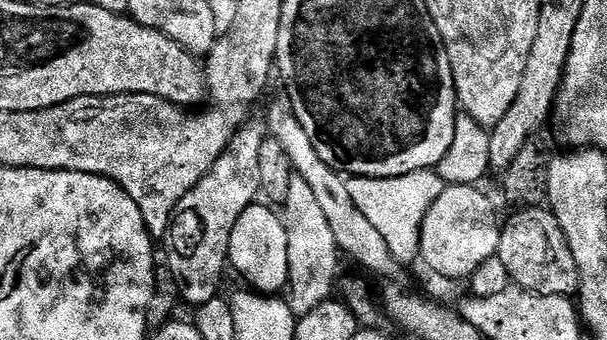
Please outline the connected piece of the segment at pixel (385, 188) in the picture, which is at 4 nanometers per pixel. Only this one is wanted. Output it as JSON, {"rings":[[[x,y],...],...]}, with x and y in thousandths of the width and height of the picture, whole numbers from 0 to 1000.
{"rings":[[[700,494],[679,512],[666,512],[652,524],[626,524],[614,529],[605,518],[578,518],[570,529],[573,547],[573,574],[580,579],[580,594],[586,594],[586,618],[619,665],[619,679],[639,712],[639,735],[646,735],[646,759],[652,759],[657,776],[674,782],[674,776],[689,776],[695,735],[695,668],[702,653],[702,635],[713,618],[715,600],[727,571],[738,550],[725,521],[720,503]]]}

